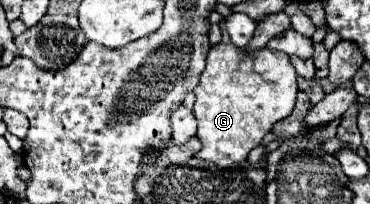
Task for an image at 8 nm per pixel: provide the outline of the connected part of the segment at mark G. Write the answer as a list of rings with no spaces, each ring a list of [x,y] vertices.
[[[215,44],[207,54],[207,66],[195,92],[193,114],[199,130],[197,138],[203,148],[197,152],[201,160],[213,162],[217,168],[229,168],[247,160],[247,154],[259,146],[261,138],[275,122],[293,112],[297,96],[297,74],[289,56],[273,50],[245,50],[235,44]]]

